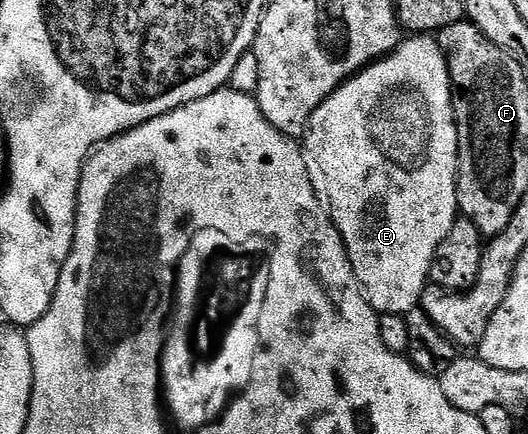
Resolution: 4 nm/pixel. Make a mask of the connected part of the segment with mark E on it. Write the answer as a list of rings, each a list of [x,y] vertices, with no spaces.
[[[407,37],[390,55],[382,58],[377,63],[372,63],[365,70],[354,75],[343,83],[330,97],[321,104],[311,115],[310,124],[305,132],[305,158],[307,172],[314,183],[316,192],[329,212],[329,218],[339,230],[351,267],[359,279],[359,286],[363,294],[371,302],[373,310],[380,316],[401,315],[406,316],[420,306],[423,291],[429,286],[433,257],[439,247],[447,239],[449,229],[453,229],[455,220],[460,214],[457,201],[457,181],[459,180],[459,134],[455,124],[455,104],[453,102],[453,88],[451,74],[447,68],[447,59],[438,42],[431,37]]]

